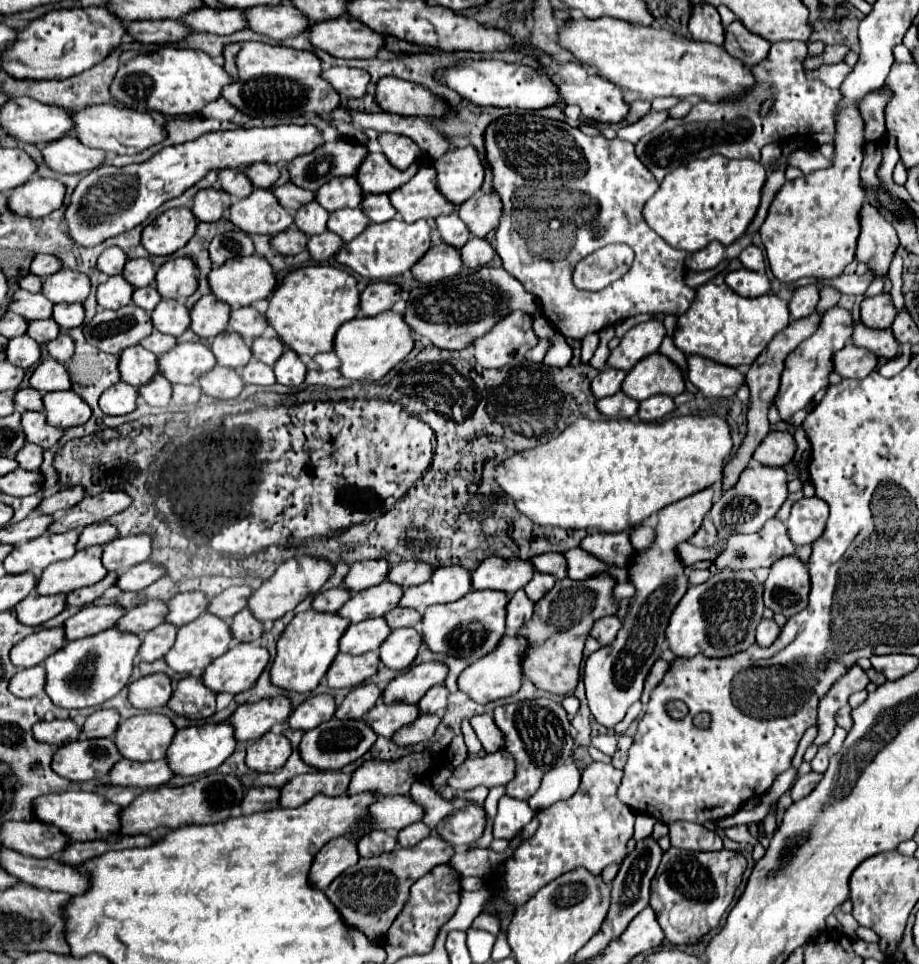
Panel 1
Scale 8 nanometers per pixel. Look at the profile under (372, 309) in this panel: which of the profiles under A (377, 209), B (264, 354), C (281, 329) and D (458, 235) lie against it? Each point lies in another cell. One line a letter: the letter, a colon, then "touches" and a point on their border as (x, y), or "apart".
A: apart
B: apart
C: touches (359, 303)
D: apart

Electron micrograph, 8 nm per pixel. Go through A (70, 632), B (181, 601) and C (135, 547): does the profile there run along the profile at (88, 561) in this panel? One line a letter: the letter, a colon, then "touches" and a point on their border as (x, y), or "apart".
A: apart
B: apart
C: touches (101, 560)

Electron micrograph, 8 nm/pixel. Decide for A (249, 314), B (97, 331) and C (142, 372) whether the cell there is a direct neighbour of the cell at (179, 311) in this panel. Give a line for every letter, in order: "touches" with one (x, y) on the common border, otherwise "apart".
A: apart
B: touches (151, 322)
C: apart

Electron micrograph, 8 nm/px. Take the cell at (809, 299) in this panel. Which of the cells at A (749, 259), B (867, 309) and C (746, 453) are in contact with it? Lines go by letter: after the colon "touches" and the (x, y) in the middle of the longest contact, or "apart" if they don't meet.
A: apart
B: apart
C: touches (803, 317)

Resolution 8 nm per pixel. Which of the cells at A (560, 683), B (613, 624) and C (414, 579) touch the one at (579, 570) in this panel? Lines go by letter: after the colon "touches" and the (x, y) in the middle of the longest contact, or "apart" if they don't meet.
A: touches (594, 575)
B: apart
C: apart

